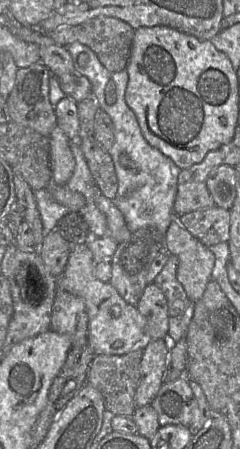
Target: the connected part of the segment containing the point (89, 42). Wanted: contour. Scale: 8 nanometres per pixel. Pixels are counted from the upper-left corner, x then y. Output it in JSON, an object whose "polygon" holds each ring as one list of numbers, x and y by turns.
{"polygon":[[98,16,78,25,62,27,48,34,57,44,63,46,73,42,85,44,109,71,118,72,127,67,134,33,135,29,121,19,111,16]]}

